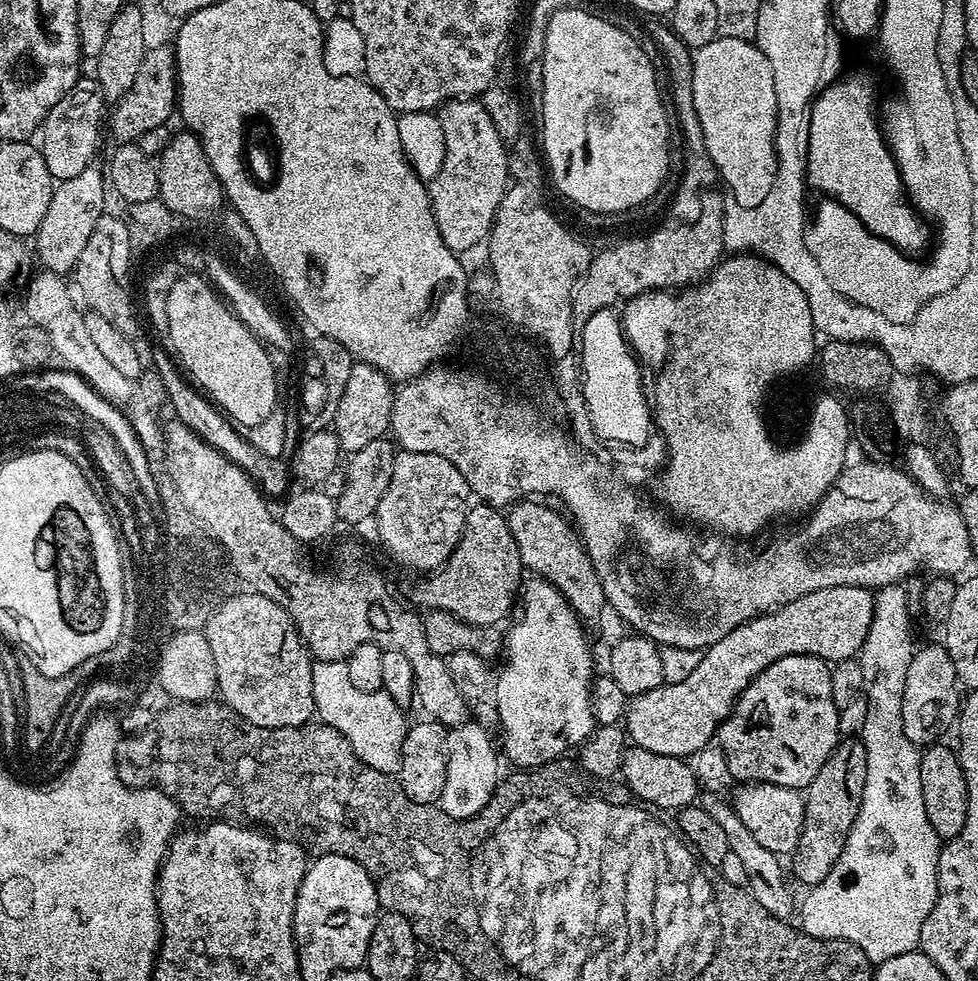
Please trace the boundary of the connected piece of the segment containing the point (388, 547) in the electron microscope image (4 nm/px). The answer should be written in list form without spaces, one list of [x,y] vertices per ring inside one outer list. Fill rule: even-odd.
[[[397,451],[388,489],[376,507],[376,536],[394,563],[420,572],[416,574],[431,574],[445,564],[460,541],[470,507],[469,496],[466,478],[442,454]]]

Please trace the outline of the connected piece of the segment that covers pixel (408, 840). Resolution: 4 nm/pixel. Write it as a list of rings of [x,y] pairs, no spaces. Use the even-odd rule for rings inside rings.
[[[223,702],[173,703],[165,716],[160,717],[158,720],[151,720],[147,728],[143,729],[139,734],[132,734],[129,740],[127,737],[121,743],[116,750],[116,772],[120,775],[120,781],[127,788],[151,788],[161,792],[164,796],[170,797],[179,806],[181,813],[185,817],[208,816],[204,818],[215,818],[220,822],[241,820],[252,826],[266,826],[267,831],[271,832],[272,835],[299,844],[305,853],[325,856],[333,852],[334,854],[342,854],[346,858],[354,858],[354,862],[361,864],[370,874],[370,878],[376,887],[378,902],[383,911],[402,914],[403,917],[406,917],[414,930],[414,934],[423,945],[424,943],[428,945],[426,947],[435,951],[451,952],[453,954],[461,953],[470,944],[463,937],[460,937],[460,941],[458,941],[458,934],[454,938],[454,906],[456,908],[460,906],[460,908],[468,910],[470,908],[468,902],[472,900],[474,895],[472,880],[468,876],[468,866],[475,866],[482,859],[484,849],[492,849],[493,839],[495,839],[496,833],[500,832],[499,829],[503,827],[503,824],[507,824],[508,816],[512,815],[516,808],[521,808],[526,803],[545,803],[552,808],[576,808],[576,804],[589,803],[575,799],[575,770],[566,772],[566,768],[562,768],[558,763],[553,762],[545,764],[543,767],[531,769],[526,780],[515,780],[514,777],[508,777],[507,775],[497,784],[496,793],[492,795],[490,802],[478,815],[472,817],[471,820],[451,820],[436,804],[419,804],[414,802],[410,798],[410,794],[406,794],[406,790],[400,785],[400,781],[395,775],[382,770],[374,770],[374,766],[366,766],[362,762],[362,758],[358,758],[358,754],[354,754],[354,746],[350,746],[350,742],[346,742],[346,738],[341,732],[334,730],[330,725],[320,722],[309,722],[303,724],[301,728],[263,728],[262,726],[254,726],[254,722],[242,719],[238,713]],[[546,773],[553,774],[554,778],[548,790],[544,791],[538,778],[544,777]]]

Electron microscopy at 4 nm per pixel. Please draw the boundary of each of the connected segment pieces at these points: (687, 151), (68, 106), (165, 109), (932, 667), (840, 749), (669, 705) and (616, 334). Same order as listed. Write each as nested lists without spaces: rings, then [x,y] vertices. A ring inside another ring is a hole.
[[[656,22],[653,24],[656,25],[652,28],[652,40],[656,43],[661,58],[664,59],[664,68],[668,71],[668,84],[672,87],[672,104],[676,107],[674,120],[675,123],[676,120],[680,123],[680,132],[684,135],[684,173],[680,176],[680,193],[677,194],[672,208],[676,211],[677,218],[680,219],[677,221],[691,222],[696,220],[700,213],[700,195],[709,191],[718,180],[714,159],[710,158],[710,153],[706,148],[702,124],[699,122],[694,108],[694,90],[692,89],[694,52],[693,49],[684,45],[682,38],[678,38],[678,34],[673,32],[667,23]]]
[[[81,78],[46,114],[38,129],[38,147],[53,180],[74,178],[74,174],[82,174],[82,170],[95,161],[92,159],[100,144],[100,111],[104,107],[106,101],[100,83],[94,78]]]
[[[171,47],[147,49],[142,58],[142,66],[138,66],[138,78],[134,78],[134,86],[126,90],[122,99],[115,101],[112,112],[112,136],[116,142],[136,142],[143,132],[152,132],[167,122],[178,108],[178,85],[176,83],[176,53]]]
[[[943,643],[928,644],[925,648],[917,647],[912,653],[912,660],[906,670],[906,682],[902,690],[902,730],[911,744],[927,746],[939,741],[948,727],[955,725],[962,707],[962,692],[958,687],[954,662],[950,662],[950,654]]]
[[[841,739],[840,743],[836,745],[836,749],[830,754],[830,758],[826,758],[822,770],[818,770],[818,774],[814,774],[814,778],[806,786],[806,791],[803,793],[804,821],[802,830],[796,843],[796,851],[790,856],[790,860],[792,860],[791,875],[793,877],[796,875],[804,883],[804,886],[822,882],[822,878],[826,878],[826,874],[830,874],[830,870],[834,870],[834,862],[838,862],[838,854],[842,854],[842,850],[846,846],[846,838],[854,826],[854,818],[860,809],[862,790],[866,790],[867,757],[863,739]]]
[[[849,584],[814,590],[775,612],[756,616],[703,649],[704,657],[681,680],[631,697],[622,717],[627,739],[654,754],[691,758],[714,740],[740,695],[775,660],[787,656],[817,656],[829,662],[853,659],[866,642],[873,618],[873,593]]]
[[[613,309],[595,311],[578,334],[581,391],[591,418],[592,431],[601,441],[638,449],[652,437],[653,415],[642,390],[642,368],[630,349]]]

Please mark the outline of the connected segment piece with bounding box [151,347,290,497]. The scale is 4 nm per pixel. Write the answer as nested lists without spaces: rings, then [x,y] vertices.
[[[167,347],[164,348],[153,350],[151,367],[162,378],[164,389],[168,395],[167,403],[169,405],[172,404],[173,410],[176,411],[173,412],[175,419],[180,420],[186,427],[189,427],[195,436],[199,436],[201,440],[217,448],[226,458],[234,461],[256,483],[257,488],[261,492],[269,497],[280,495],[280,497],[283,497],[289,491],[288,480],[290,481],[290,472],[286,467],[285,461],[278,456],[262,454],[262,450],[250,446],[245,433],[233,421],[229,420],[227,415],[221,412],[207,395],[201,394],[185,379],[181,369],[178,367],[177,361],[170,355],[169,349]]]

